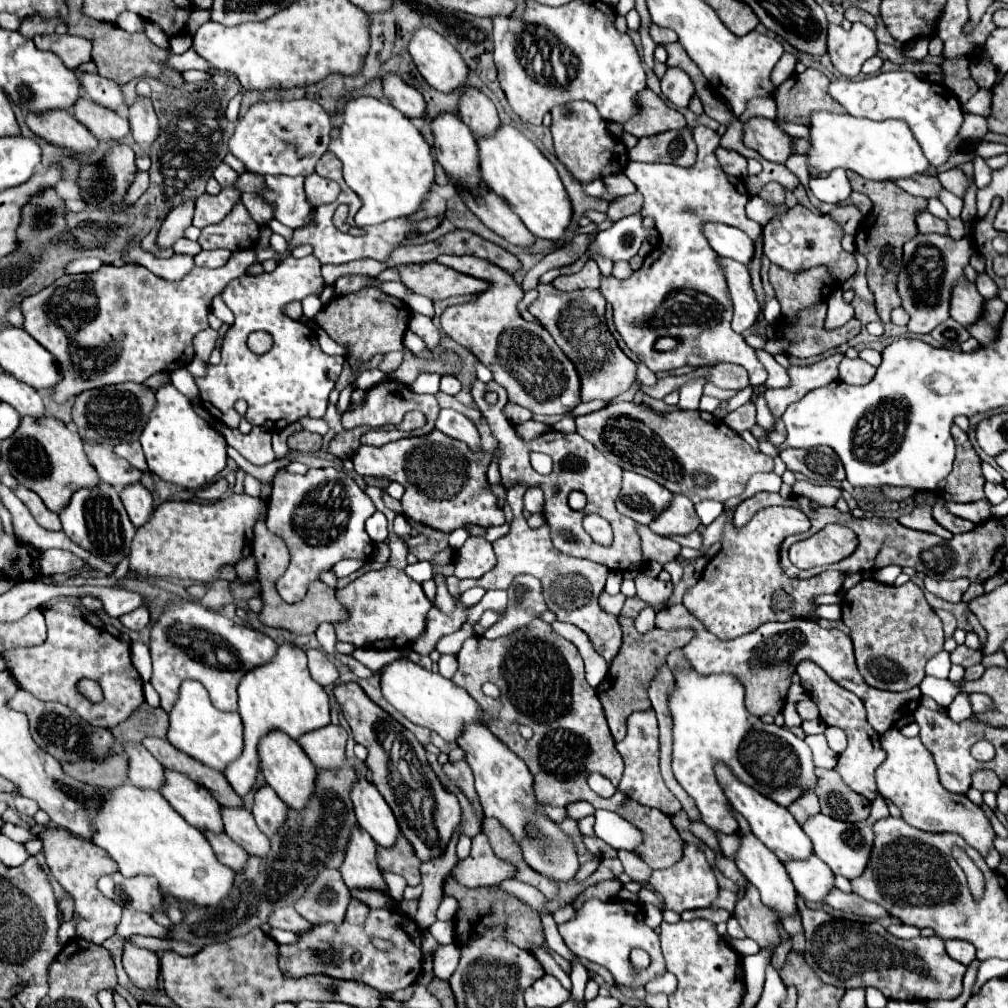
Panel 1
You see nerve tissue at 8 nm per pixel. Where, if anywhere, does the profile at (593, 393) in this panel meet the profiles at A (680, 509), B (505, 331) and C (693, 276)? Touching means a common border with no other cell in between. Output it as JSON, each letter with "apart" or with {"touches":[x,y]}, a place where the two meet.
{"A":"apart","B":{"touches":[566,356]},"C":{"touches":[602,295]}}

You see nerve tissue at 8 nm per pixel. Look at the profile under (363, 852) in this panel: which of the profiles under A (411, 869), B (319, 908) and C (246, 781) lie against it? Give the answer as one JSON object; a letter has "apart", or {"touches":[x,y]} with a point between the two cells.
{"A":{"touches":[378,861]},"B":{"touches":[343,880]},"C":"apart"}

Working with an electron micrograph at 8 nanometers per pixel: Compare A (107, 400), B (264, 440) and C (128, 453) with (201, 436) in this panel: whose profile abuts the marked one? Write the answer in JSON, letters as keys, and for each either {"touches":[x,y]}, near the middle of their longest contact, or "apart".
{"A":{"touches":[150,414]},"B":{"touches":[222,435]},"C":{"touches":[143,455]}}

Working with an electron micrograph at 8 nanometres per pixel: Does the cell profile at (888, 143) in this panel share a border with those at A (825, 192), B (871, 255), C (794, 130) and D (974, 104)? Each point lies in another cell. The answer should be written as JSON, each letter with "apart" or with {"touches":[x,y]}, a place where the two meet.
{"A":{"touches":[837,167]},"B":{"touches":[869,179]},"C":{"touches":[809,131]},"D":"apart"}

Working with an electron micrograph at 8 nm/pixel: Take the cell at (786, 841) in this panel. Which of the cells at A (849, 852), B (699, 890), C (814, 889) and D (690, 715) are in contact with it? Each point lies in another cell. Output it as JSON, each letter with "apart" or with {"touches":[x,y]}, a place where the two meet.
{"A":{"touches":[808,838]},"B":"apart","C":{"touches":[799,859]},"D":{"touches":[744,784]}}

